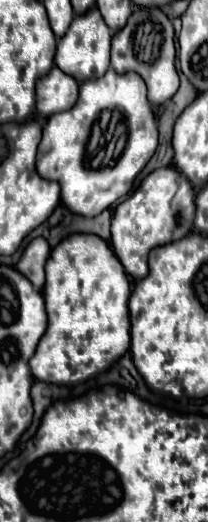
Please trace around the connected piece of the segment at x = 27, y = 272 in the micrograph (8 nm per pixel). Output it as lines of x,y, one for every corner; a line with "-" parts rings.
35,237
23,251
21,259
17,261
17,271
21,271
37,291
43,289
43,283
45,283
45,271
43,271
43,265
49,257
49,243
43,239
43,237

